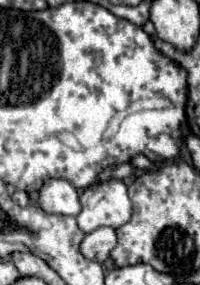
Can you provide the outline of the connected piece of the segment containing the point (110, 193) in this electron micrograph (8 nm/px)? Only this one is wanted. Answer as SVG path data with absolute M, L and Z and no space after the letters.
M120 179L88 187L80 195L80 201L82 211L78 215L78 227L84 233L92 233L98 227L118 229L132 217L132 201Z

